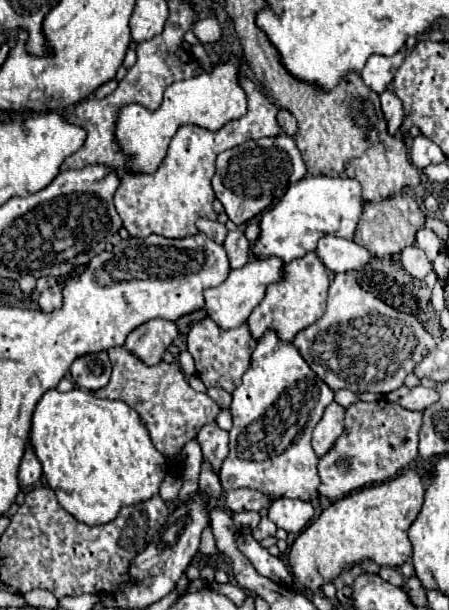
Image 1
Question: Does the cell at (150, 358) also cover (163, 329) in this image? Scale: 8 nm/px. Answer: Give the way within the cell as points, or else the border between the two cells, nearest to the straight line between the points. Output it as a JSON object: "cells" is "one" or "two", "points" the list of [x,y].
{"cells":"one","points":[[147,339]]}

